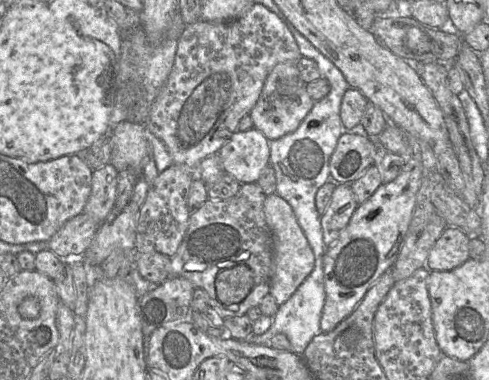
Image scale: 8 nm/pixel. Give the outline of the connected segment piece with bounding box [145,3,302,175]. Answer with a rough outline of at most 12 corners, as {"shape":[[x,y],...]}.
{"shape":[[259,3],[184,28],[145,123],[193,170],[301,56]]}

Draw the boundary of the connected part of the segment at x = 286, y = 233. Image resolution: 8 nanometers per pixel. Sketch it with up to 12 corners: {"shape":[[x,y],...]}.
{"shape":[[267,195],[272,234],[270,294],[280,306],[314,268],[290,204]]}

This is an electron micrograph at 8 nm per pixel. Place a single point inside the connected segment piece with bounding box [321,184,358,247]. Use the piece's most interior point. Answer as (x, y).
(342, 205)

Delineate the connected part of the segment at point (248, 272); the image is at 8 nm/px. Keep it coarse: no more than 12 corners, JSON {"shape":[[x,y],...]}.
{"shape":[[238,265],[218,273],[223,304],[243,301],[254,285],[252,270]]}

